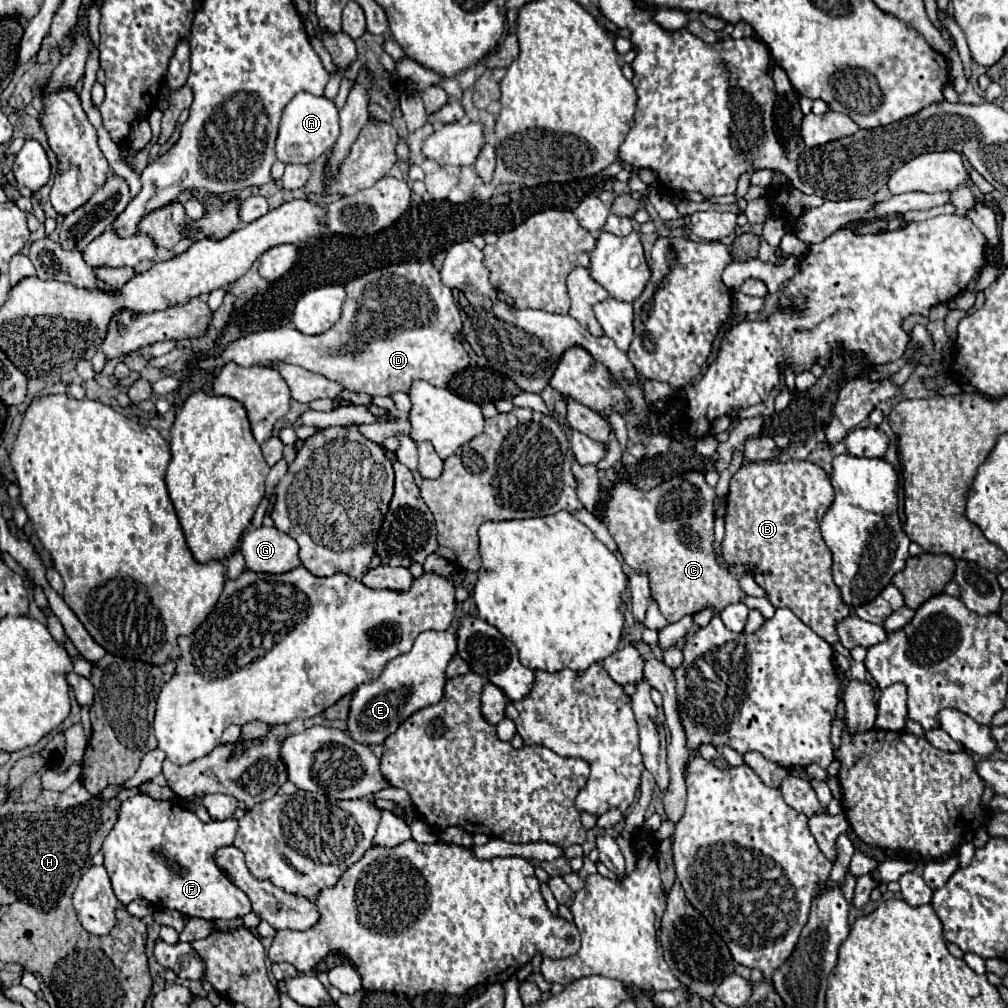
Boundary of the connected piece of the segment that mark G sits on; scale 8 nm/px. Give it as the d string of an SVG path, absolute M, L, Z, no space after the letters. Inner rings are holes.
M251 528L239 546L247 570L281 574L301 566L297 542L277 528Z

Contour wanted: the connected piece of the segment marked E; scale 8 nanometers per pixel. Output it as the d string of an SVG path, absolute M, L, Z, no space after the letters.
M449 630L421 632L407 654L401 654L395 660L387 662L377 680L359 686L353 692L351 712L347 720L351 738L369 746L381 744L413 712L437 704L443 696L447 682L445 670L455 654L457 654L457 636L453 632Z

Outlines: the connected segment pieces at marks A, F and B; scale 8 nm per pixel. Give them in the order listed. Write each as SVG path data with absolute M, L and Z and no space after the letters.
M299 92L283 110L279 124L279 136L275 144L275 156L283 164L309 164L329 152L339 138L339 112L333 100L325 96L313 96L309 92Z
M137 794L121 804L119 820L103 842L103 866L109 872L115 896L123 904L145 898L153 906L163 906L189 918L203 920L247 916L251 912L249 898L213 860L217 848L233 844L231 834L235 832L237 820L203 824L197 814L185 810L181 804Z
M809 460L749 464L741 468L729 482L723 556L733 566L751 566L755 582L765 590L765 598L775 608L791 610L803 624L807 624L825 642L839 642L837 622L849 616L849 608L841 600L841 592L831 578L831 550L821 538L821 516L833 504L833 486L823 468Z

